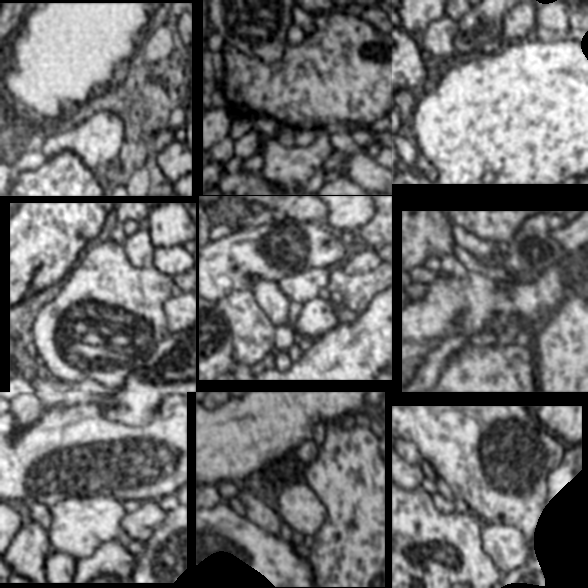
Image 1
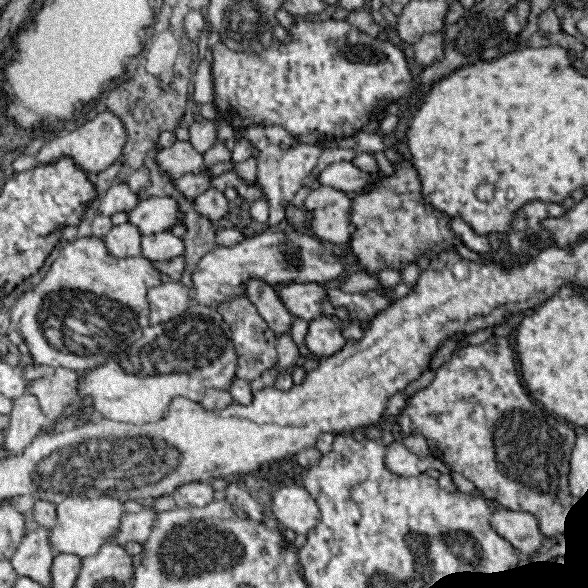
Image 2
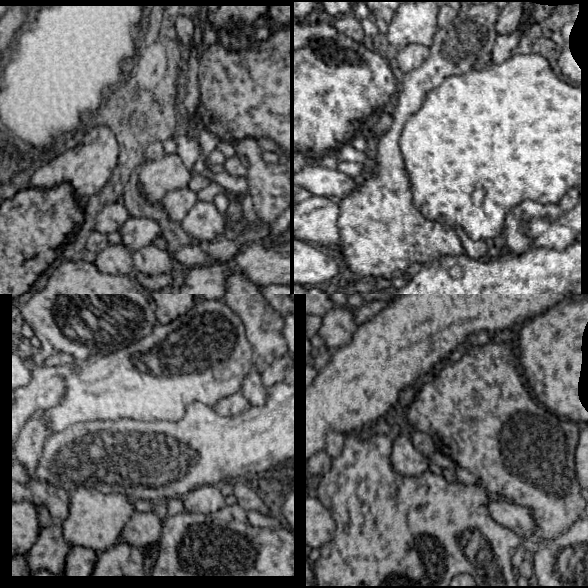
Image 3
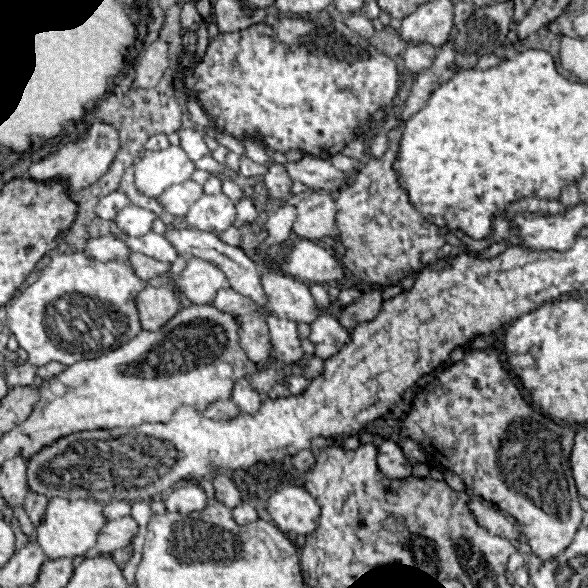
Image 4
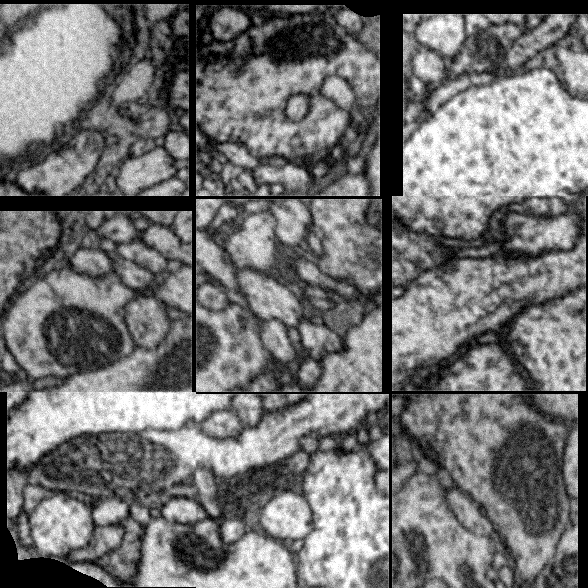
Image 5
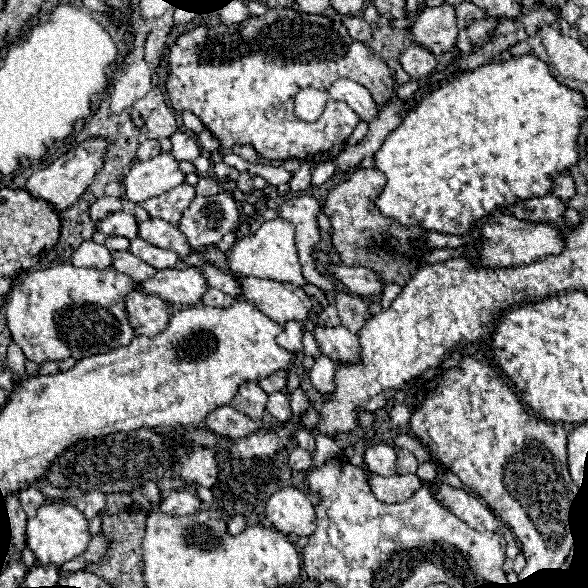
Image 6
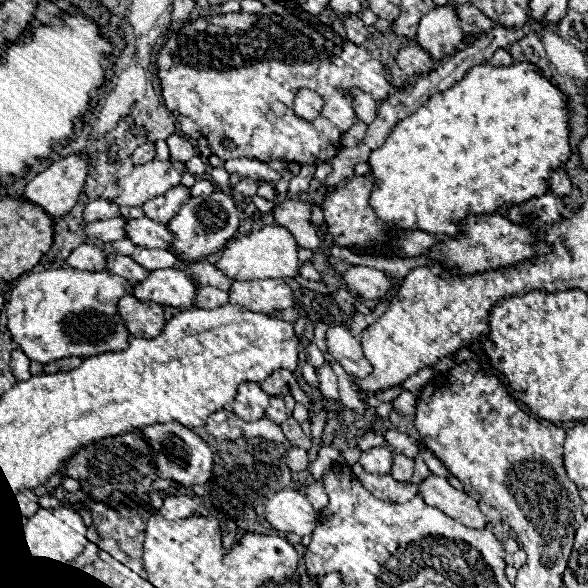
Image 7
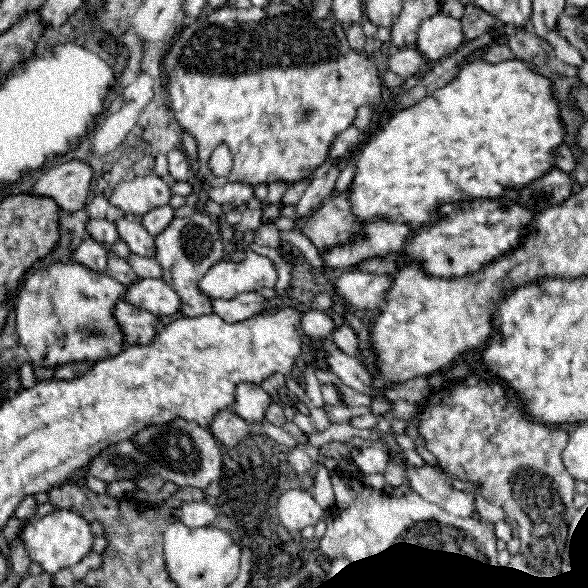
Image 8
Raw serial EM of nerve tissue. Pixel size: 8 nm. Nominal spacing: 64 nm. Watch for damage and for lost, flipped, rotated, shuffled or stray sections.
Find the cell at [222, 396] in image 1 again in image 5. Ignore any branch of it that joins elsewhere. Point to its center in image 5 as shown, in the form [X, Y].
[223, 425]

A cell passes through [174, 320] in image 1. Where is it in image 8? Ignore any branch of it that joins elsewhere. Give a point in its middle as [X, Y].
[138, 326]

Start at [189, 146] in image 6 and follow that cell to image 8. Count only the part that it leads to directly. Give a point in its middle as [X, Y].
[177, 163]

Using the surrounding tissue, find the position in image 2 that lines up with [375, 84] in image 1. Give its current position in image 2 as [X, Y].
[363, 87]

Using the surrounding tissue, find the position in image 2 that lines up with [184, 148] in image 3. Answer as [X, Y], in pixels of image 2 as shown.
[193, 139]

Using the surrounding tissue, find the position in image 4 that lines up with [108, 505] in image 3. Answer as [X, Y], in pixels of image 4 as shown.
[91, 511]

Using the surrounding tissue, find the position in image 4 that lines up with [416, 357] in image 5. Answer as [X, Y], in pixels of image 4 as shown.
[413, 363]

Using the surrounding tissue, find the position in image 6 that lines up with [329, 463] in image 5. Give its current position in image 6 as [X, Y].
[331, 465]

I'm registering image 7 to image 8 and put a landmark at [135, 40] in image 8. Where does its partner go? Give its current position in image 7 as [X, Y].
[119, 34]

